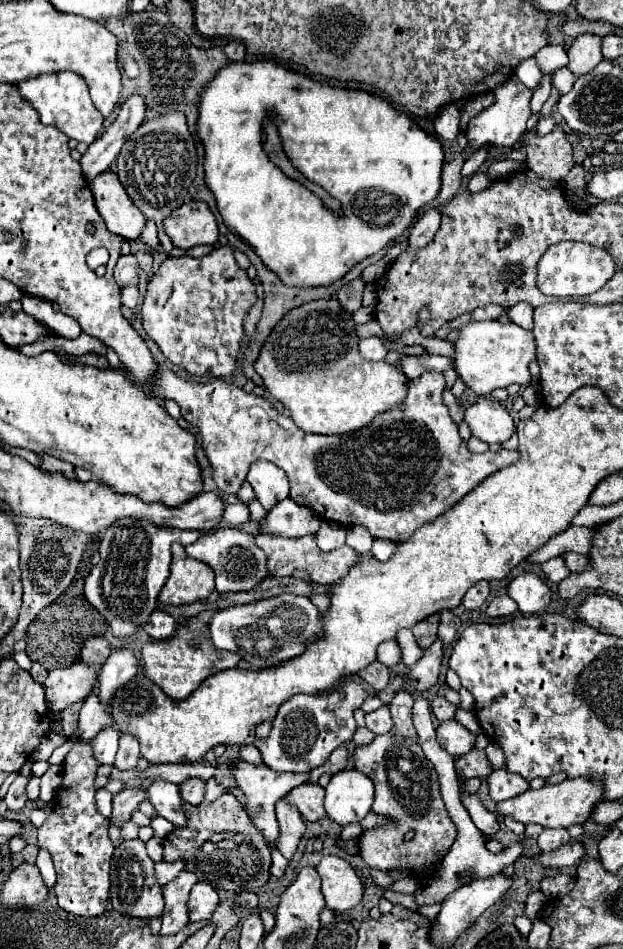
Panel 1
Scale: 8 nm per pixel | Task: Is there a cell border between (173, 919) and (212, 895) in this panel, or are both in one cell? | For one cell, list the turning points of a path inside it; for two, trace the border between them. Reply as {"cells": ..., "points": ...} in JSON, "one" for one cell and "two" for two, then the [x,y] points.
{"cells":"two","points":[[191,922],[191,910],[189,909],[188,900],[190,890],[196,882]]}

